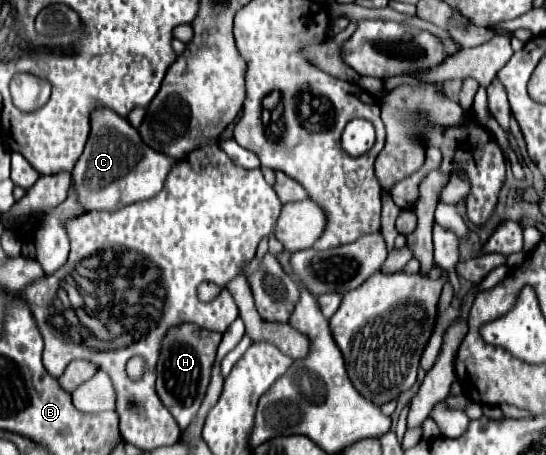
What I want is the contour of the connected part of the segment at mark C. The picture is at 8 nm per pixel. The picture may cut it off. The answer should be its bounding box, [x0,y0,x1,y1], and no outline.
[71,106,173,210]

